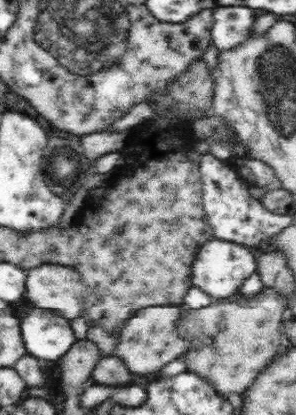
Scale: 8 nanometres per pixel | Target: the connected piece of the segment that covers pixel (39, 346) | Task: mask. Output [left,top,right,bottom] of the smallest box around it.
[22,310,76,360]

